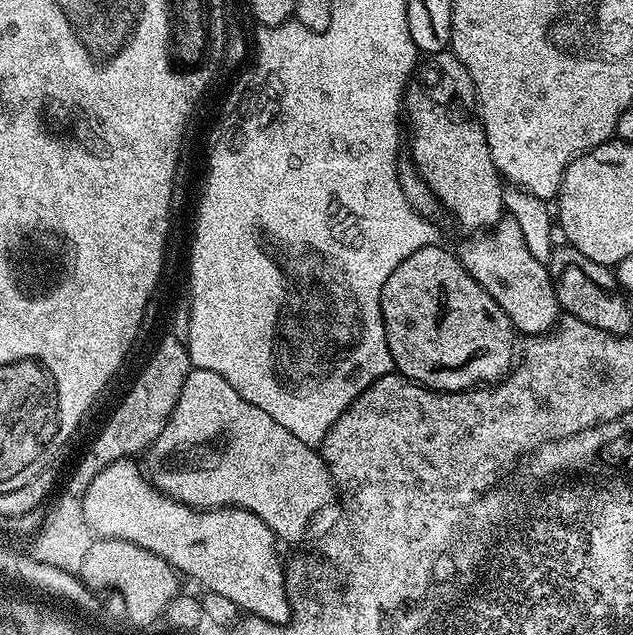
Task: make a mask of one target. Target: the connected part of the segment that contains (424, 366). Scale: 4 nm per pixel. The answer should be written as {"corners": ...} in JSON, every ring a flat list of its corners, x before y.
{"corners":[[436,245,434,247,426,247,425,249,417,249,417,253,413,253,413,257,405,257,405,261,401,261,401,265,397,265,397,269,393,269,393,273,389,273,389,281,385,281,385,285,381,289,381,317,385,325,385,333,387,334,387,344,389,345,389,353,391,354,391,361,394,370,398,374,403,375,406,379,411,380,412,383,420,383,423,387,428,387,431,391,469,391,480,385,494,385,501,379,506,379,511,374,513,368,517,363,517,347,515,351,515,339,517,340,517,332,513,324,509,321,509,317,505,313,505,309,501,309,501,305,497,305,497,301,493,301,493,297,489,297,489,293,474,279,471,274,463,268,463,263,459,260,458,254,454,250,446,251,443,245]]}

